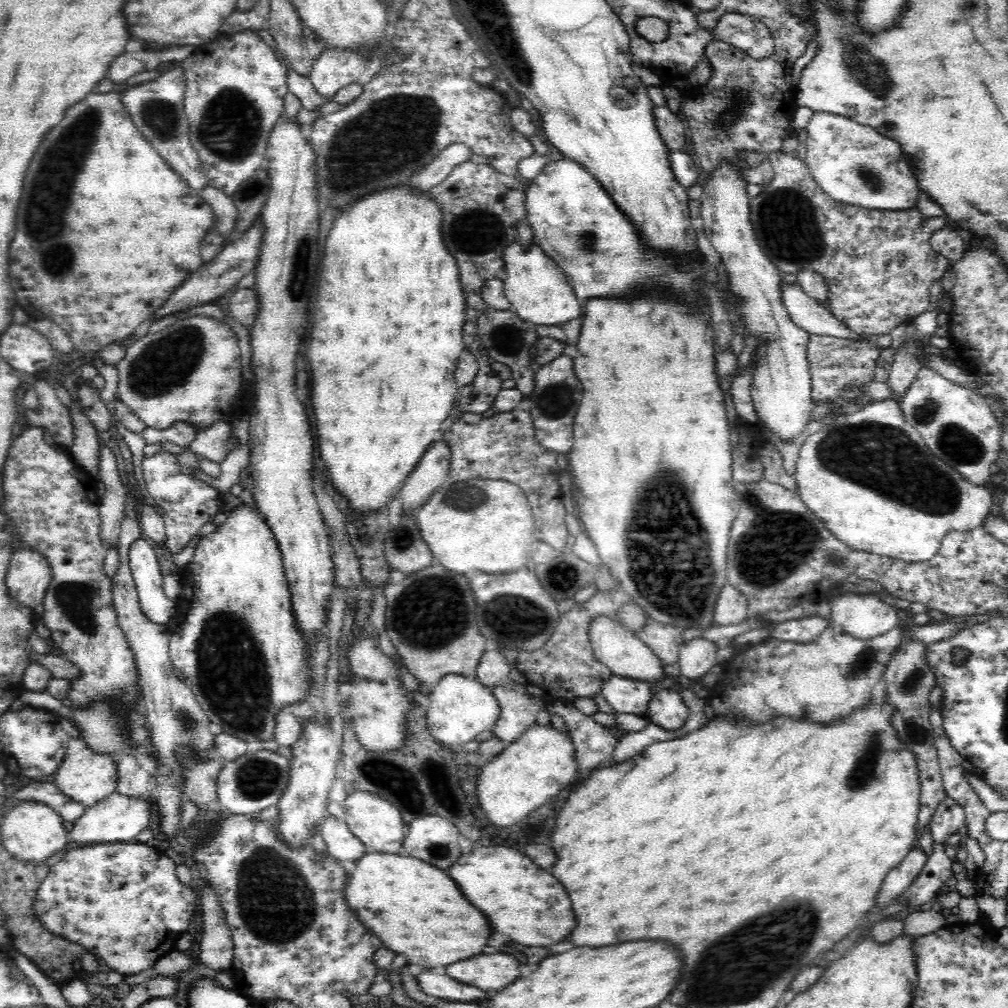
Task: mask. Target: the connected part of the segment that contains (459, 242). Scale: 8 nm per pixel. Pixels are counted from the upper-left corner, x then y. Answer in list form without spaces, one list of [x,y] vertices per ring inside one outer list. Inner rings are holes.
[[[468,160],[454,166],[450,176],[428,193],[442,208],[442,238],[448,252],[456,259],[464,294],[480,293],[485,282],[493,278],[503,281],[502,254],[506,246],[517,242],[516,224],[526,218],[524,184],[490,165]]]

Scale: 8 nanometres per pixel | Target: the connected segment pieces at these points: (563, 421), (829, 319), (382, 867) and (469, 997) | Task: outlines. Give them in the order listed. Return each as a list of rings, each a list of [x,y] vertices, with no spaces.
[[[561,355],[535,369],[537,374],[534,390],[524,400],[525,409],[529,411],[534,422],[535,438],[542,446],[566,454],[573,446],[574,416],[584,394],[582,384],[574,371],[573,359]]]
[[[799,283],[781,284],[781,299],[790,318],[804,330],[814,335],[828,335],[852,341],[866,341],[868,336],[856,334],[824,305],[809,297]]]
[[[367,852],[354,864],[356,868],[349,873],[350,882],[345,884],[346,903],[357,915],[362,910],[360,921],[374,926],[374,934],[382,940],[382,946],[392,946],[394,952],[404,954],[412,964],[420,966],[448,966],[452,962],[480,954],[486,946],[486,940],[492,934],[486,918],[462,896],[458,884],[454,884],[454,880],[442,870],[418,858],[382,852]]]
[[[424,970],[418,974],[418,986],[420,990],[426,994],[431,994],[440,999],[450,1001],[464,1001],[480,1004],[482,999],[485,999],[489,993],[477,986],[466,986],[456,982],[450,976],[440,976],[434,974],[432,970]]]

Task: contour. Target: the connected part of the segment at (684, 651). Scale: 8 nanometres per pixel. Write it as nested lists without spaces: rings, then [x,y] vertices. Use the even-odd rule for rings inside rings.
[[[703,637],[684,641],[679,646],[679,659],[677,660],[681,673],[688,678],[699,680],[712,666],[718,664],[716,643]]]

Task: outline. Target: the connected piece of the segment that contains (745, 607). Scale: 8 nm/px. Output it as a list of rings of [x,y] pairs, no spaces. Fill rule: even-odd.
[[[729,583],[723,586],[714,606],[714,624],[738,624],[749,618],[749,600]]]

